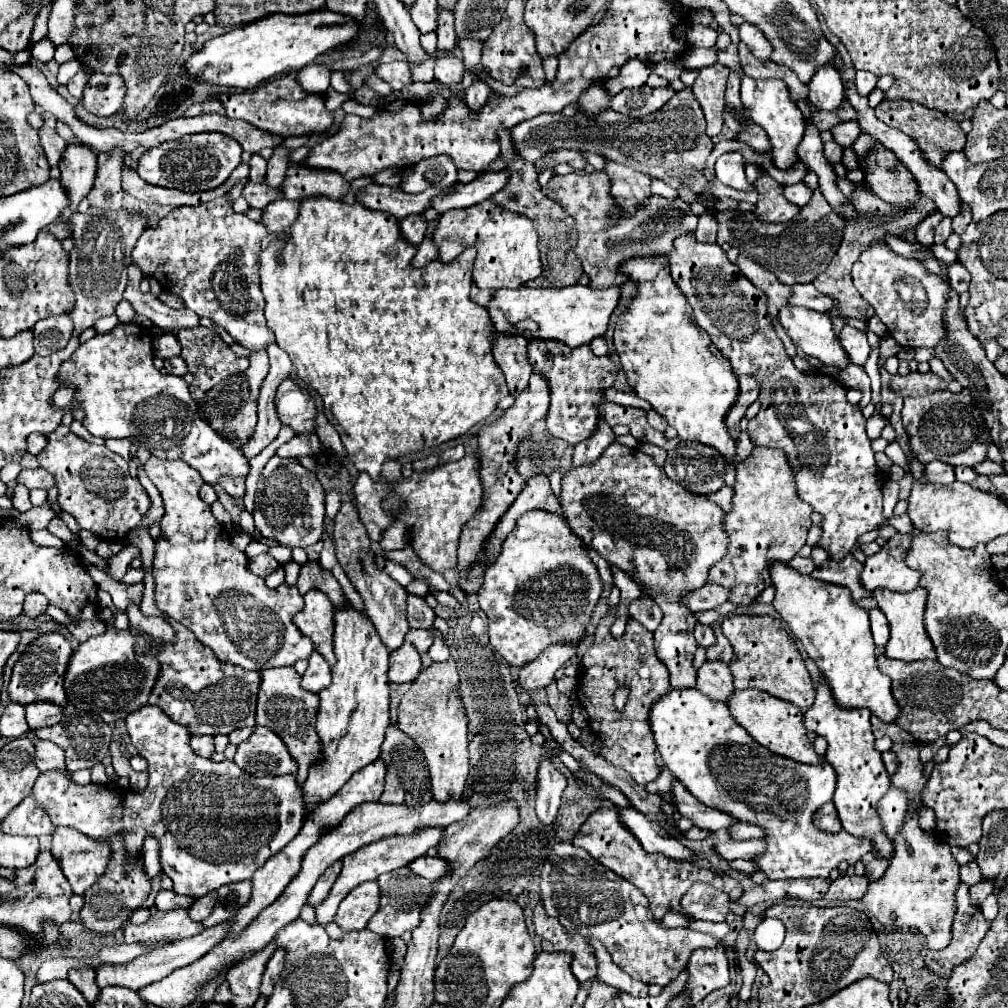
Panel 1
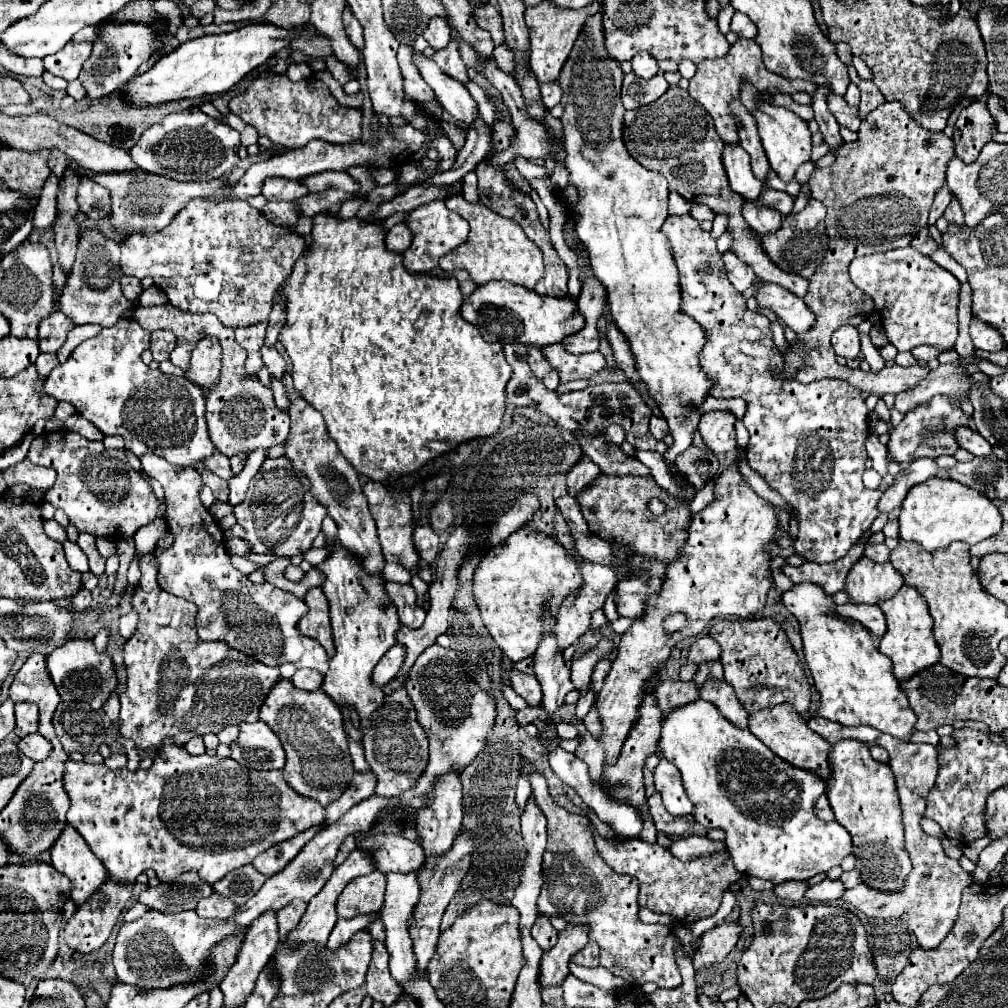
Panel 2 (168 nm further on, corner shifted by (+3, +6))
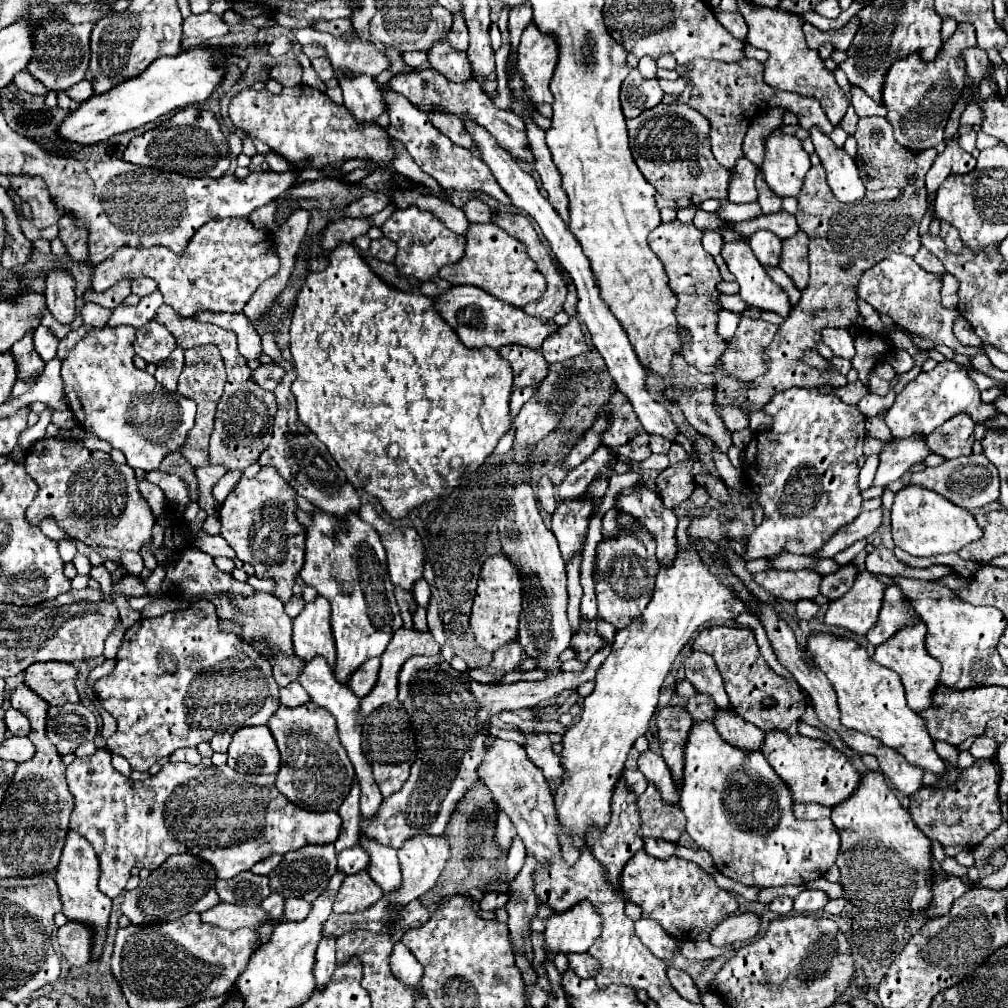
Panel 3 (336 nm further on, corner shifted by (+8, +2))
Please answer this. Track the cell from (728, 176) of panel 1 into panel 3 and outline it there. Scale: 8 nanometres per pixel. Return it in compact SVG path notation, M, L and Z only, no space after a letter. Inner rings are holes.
M747 158L737 160L737 166L731 170L731 182L729 182L729 202L745 204L757 200L755 190L755 178L759 174L759 166L749 162Z

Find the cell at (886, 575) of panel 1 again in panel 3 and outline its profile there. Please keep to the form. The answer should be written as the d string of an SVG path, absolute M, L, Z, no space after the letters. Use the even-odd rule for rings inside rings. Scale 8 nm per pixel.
M861 572L855 578L853 588L839 600L829 604L825 614L825 624L845 628L853 634L865 636L869 628L877 622L881 608L885 584L879 582L871 572Z

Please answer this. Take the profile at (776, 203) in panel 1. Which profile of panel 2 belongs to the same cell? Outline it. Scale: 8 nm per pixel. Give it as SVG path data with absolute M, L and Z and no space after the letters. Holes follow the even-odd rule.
M746 200L742 206L742 216L744 216L746 224L750 224L750 228L756 230L758 234L778 230L780 220L782 220L782 214L774 212L774 208L760 206L758 200Z

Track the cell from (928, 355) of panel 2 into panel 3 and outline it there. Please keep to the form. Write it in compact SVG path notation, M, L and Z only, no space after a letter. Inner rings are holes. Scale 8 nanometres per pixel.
M963 316L956 319L953 332L963 345L979 347L982 344L981 339L974 333L971 324Z

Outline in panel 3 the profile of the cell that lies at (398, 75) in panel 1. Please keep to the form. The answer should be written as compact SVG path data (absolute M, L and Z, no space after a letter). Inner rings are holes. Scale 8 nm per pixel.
M431 112L429 120L437 130L447 134L457 146L463 146L463 148L469 148L469 150L473 148L473 138L469 136L469 132L465 132L463 120L455 118L451 114L443 114L443 112Z

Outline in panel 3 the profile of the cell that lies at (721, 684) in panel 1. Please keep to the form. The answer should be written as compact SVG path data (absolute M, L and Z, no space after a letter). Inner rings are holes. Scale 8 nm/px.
M717 708L717 720L713 724L719 736L727 744L735 744L735 748L745 748L747 752L755 752L761 750L761 744L765 742L765 734L755 724L741 720L735 712Z

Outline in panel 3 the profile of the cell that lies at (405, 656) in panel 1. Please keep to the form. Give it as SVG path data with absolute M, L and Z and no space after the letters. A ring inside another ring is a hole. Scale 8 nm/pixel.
M379 658L367 660L365 664L361 664L361 668L357 668L357 672L353 672L353 676L349 676L349 688L357 698L363 698L373 690L377 674L379 674Z

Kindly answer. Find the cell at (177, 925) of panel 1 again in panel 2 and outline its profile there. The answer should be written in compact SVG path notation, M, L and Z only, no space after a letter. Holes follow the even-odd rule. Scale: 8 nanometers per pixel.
M148 910L142 918L124 922L118 930L116 946L112 952L118 980L124 984L134 984L142 990L170 988L174 984L200 980L206 972L204 962L210 954L210 948L226 934L240 930L242 926L234 926L226 920L200 918L194 910L176 914Z

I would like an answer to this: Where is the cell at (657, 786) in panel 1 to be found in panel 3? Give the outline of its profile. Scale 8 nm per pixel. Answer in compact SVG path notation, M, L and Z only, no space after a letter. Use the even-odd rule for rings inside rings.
M489 725L487 730L493 736L501 738L503 740L515 741L515 742L517 742L518 744L521 744L521 745L523 745L525 743L524 735L518 730L514 730L514 729L505 730L505 729L500 729L498 727L495 727L493 725Z

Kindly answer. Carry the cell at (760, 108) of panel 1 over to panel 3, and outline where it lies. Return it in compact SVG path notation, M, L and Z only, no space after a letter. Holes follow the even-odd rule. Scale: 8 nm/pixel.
M775 130L765 146L765 162L761 166L767 186L779 196L799 196L803 178L809 172L809 154L803 150L801 140L795 136L783 136Z

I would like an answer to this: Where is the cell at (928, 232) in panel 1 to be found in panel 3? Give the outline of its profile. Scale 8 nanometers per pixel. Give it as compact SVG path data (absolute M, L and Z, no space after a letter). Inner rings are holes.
M919 248L919 252L915 254L915 262L925 270L925 272L935 272L937 276L943 276L945 274L945 268L943 264L927 250L927 248Z

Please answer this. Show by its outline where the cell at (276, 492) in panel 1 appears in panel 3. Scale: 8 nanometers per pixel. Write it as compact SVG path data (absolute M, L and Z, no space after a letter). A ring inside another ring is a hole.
M245 480L229 492L227 500L219 506L219 522L221 536L235 550L237 558L249 562L255 568L255 576L269 578L275 582L273 596L277 596L283 604L293 598L295 578L303 566L305 552L305 532L303 526L295 518L295 494L245 494Z

